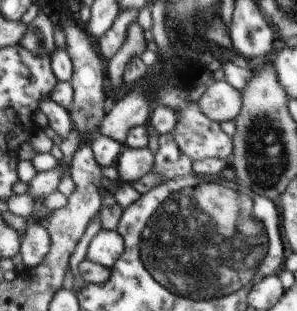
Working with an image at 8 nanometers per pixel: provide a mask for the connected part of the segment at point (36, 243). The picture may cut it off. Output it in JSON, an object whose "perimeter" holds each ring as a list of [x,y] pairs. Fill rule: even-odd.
{"perimeter":[[[37,219],[30,220],[20,244],[20,254],[26,269],[35,268],[50,249],[50,236]]]}

